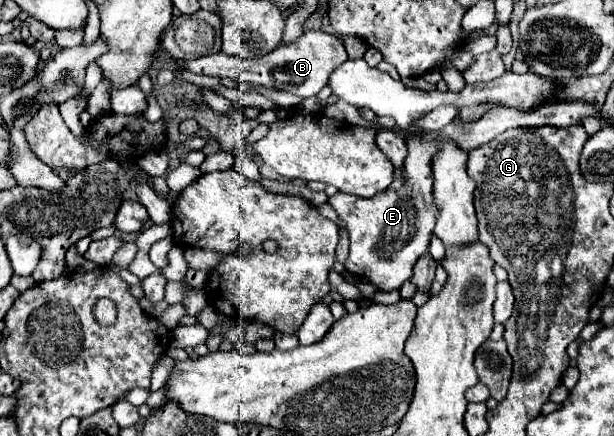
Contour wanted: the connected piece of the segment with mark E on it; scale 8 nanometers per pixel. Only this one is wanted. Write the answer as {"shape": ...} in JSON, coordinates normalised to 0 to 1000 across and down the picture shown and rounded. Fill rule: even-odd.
{"shape":[[[663,310],[663,365],[660,365],[660,420],[650,438],[621,438],[617,447],[604,456],[585,456],[581,447],[565,447],[565,443],[549,443],[536,456],[536,470],[549,484],[552,502],[562,511],[568,530],[568,553],[572,553],[572,576],[568,594],[562,594],[562,617],[588,640],[598,640],[621,667],[637,667],[650,663],[663,640],[673,631],[673,608],[686,585],[699,576],[699,557],[705,544],[705,521],[708,521],[708,493],[715,489],[705,461],[705,411],[702,411],[702,365],[715,337],[708,337],[708,319],[689,310],[689,319],[676,319],[676,310]]]}

